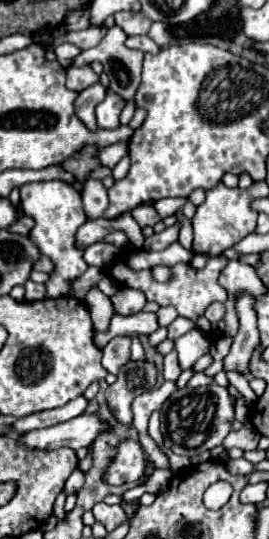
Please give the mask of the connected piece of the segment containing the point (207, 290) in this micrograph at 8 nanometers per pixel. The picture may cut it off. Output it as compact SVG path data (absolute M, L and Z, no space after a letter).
M224 255L208 257L206 267L202 267L202 269L194 269L190 263L178 263L176 267L172 267L172 277L170 277L170 281L166 281L166 283L158 283L158 281L152 277L152 271L150 271L150 269L134 271L134 269L130 269L128 265L122 265L122 259L124 259L124 257L116 259L116 261L106 269L108 277L112 277L112 279L114 279L118 285L122 285L122 287L130 287L130 289L142 291L148 301L156 301L160 307L168 307L168 305L176 307L176 311L178 311L180 317L186 317L186 319L196 321L196 319L204 313L204 309L206 309L210 303L214 303L214 301L222 301L222 303L224 303L224 301L226 301L226 291L218 285L218 275L220 275L220 271L226 267L226 263L228 263L228 259L226 259Z

